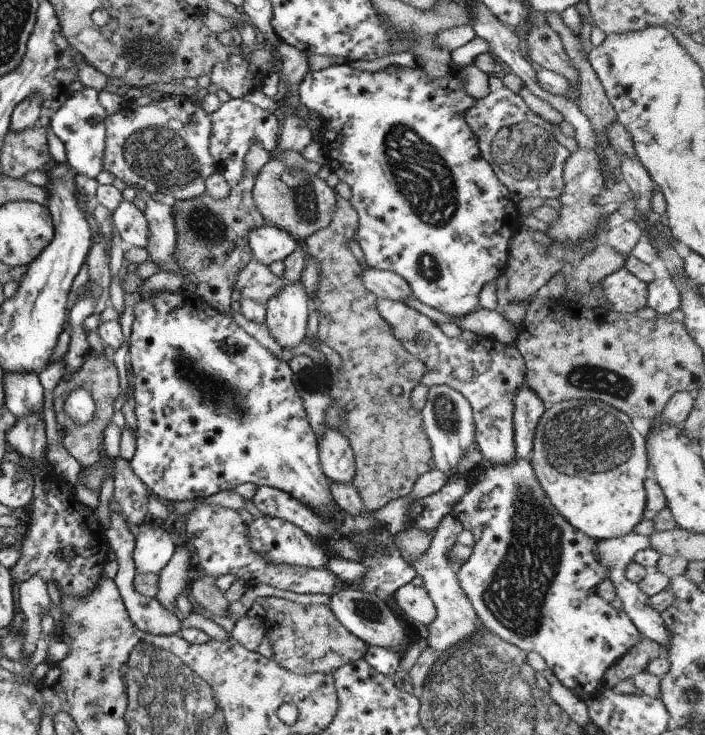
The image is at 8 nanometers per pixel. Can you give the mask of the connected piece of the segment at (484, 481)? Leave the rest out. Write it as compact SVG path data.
M514 457L506 465L491 465L485 462L482 462L480 465L482 468L479 468L479 464L475 468L477 478L469 478L469 483L471 484L467 484L469 491L463 493L452 506L451 514L455 517L455 520L459 521L459 524L462 524L463 529L471 532L474 540L469 558L459 568L455 569L457 582L461 590L463 590L466 599L472 604L475 614L479 617L479 620L482 620L483 626L487 631L527 653L531 651L539 654L561 685L569 689L572 694L581 700L586 701L595 690L603 686L602 680L605 677L605 671L619 660L634 644L637 644L643 636L639 634L635 625L622 610L612 608L608 602L605 602L605 600L596 594L596 586L603 579L607 579L608 575L606 568L600 563L596 549L596 539L592 539L590 536L584 535L583 532L577 531L576 528L573 528L571 524L558 514L544 493L544 490L540 487L539 481L532 471L528 457Z

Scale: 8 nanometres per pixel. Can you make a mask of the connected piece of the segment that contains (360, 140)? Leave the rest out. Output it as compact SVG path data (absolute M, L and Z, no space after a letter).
M346 62L318 71L307 71L301 82L297 84L300 102L309 111L316 112L318 121L322 123L320 130L323 137L327 138L327 152L329 152L327 159L331 163L334 173L339 181L347 184L350 188L351 196L348 201L358 216L355 240L359 243L367 266L381 271L396 272L409 285L415 299L452 319L463 318L479 308L478 292L486 282L494 280L506 270L509 239L521 226L519 199L499 182L489 164L483 160L476 138L463 120L462 112L464 109L471 108L476 99L465 93L462 80L463 77L460 79L459 72L456 71L449 71L442 77L439 75L428 77L421 66L411 68L387 65L377 72L367 72L351 68Z

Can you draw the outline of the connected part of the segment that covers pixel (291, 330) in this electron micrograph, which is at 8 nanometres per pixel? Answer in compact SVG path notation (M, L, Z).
M300 280L296 284L286 285L279 289L265 304L264 322L270 335L277 341L281 348L293 349L301 343L306 336L306 326L309 306L307 305L306 292Z

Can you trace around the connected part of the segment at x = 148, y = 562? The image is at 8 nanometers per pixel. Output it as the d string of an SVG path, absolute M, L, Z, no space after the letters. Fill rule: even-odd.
M151 520L139 524L134 537L133 562L137 573L158 573L171 558L176 546L170 534Z

